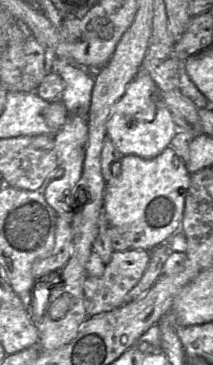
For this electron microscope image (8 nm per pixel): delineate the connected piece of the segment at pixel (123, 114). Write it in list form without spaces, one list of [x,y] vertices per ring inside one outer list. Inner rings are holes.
[[[150,43],[137,75],[113,107],[106,124],[106,135],[122,155],[137,155],[144,159],[154,158],[170,145],[177,132],[178,128],[161,97],[161,90],[155,85],[148,72],[149,60],[165,60],[172,55],[171,47]]]

